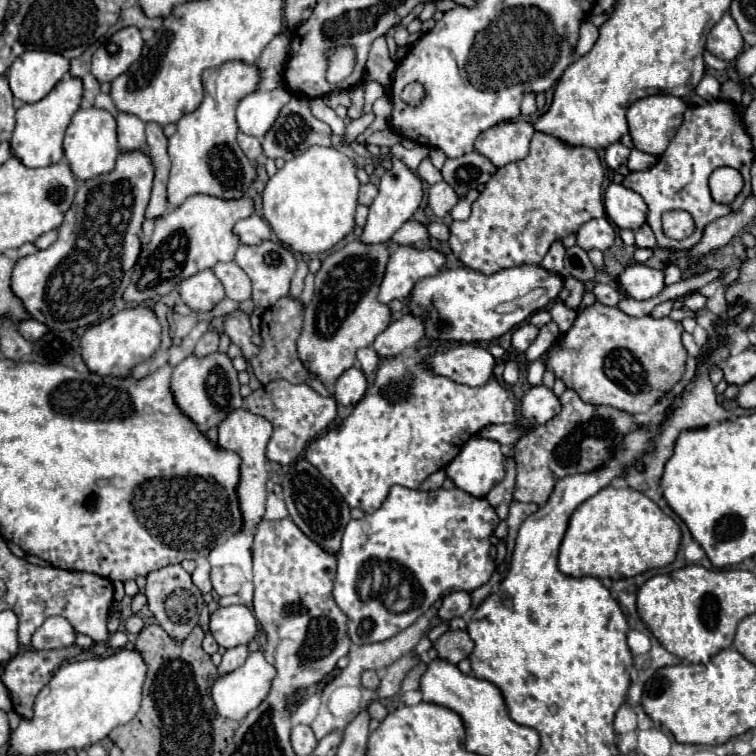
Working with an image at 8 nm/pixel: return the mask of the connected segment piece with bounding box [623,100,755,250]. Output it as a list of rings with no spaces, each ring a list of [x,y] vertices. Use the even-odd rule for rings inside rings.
[[[711,100],[703,106],[689,106],[685,110],[683,124],[677,130],[675,138],[671,140],[669,148],[659,156],[659,160],[651,168],[641,170],[641,172],[629,172],[623,180],[623,186],[637,192],[645,200],[645,204],[649,208],[649,226],[655,232],[657,244],[661,248],[689,250],[691,246],[695,246],[701,240],[703,230],[709,222],[715,222],[717,218],[737,210],[745,202],[745,198],[751,194],[749,170],[751,170],[753,162],[755,162],[755,146],[753,146],[749,128],[741,118],[739,106],[731,100]],[[719,166],[737,168],[745,178],[745,188],[743,188],[741,196],[737,198],[737,202],[733,202],[729,206],[715,204],[709,194],[707,178]],[[669,210],[685,210],[693,216],[695,232],[689,238],[673,240],[673,238],[665,236],[663,226],[661,226],[661,216]]]

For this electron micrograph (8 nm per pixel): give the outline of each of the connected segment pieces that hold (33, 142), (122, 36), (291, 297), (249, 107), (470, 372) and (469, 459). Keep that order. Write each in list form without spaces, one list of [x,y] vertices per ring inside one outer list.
[[[65,74],[55,88],[41,98],[39,102],[25,104],[17,110],[17,126],[11,136],[11,148],[17,158],[29,168],[49,166],[63,158],[63,136],[71,122],[71,116],[79,110],[83,98],[83,82],[81,78],[75,78],[71,74]]]
[[[133,26],[121,28],[95,50],[91,62],[93,76],[99,82],[113,82],[141,56],[141,48],[143,48],[141,32]]]
[[[299,262],[297,272],[295,272],[295,276],[291,280],[289,294],[283,296],[273,308],[267,308],[261,314],[261,338],[263,338],[263,344],[259,348],[259,354],[249,360],[251,368],[253,368],[253,374],[261,384],[269,384],[269,382],[281,380],[281,378],[289,380],[291,384],[301,384],[301,382],[317,378],[315,374],[311,374],[305,368],[305,364],[297,356],[297,338],[301,336],[301,330],[303,330],[303,302],[301,302],[299,294],[303,292],[303,278],[305,278],[307,272],[309,272],[307,264]]]
[[[257,90],[245,96],[237,106],[239,130],[259,140],[269,132],[279,110],[289,102],[289,90]]]
[[[459,344],[459,346],[449,348],[447,352],[431,356],[427,364],[437,374],[447,376],[459,384],[481,386],[491,378],[495,358],[483,346]]]
[[[471,438],[465,442],[461,452],[445,468],[447,476],[455,482],[457,488],[469,492],[471,496],[485,496],[495,484],[505,478],[505,456],[501,454],[501,444],[487,438]]]

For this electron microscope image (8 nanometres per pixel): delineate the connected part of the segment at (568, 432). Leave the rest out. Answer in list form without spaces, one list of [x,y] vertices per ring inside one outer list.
[[[565,390],[559,400],[563,410],[547,424],[527,432],[515,444],[513,456],[517,460],[517,484],[513,498],[517,502],[533,502],[543,506],[561,478],[603,468],[613,458],[613,452],[621,446],[623,438],[639,428],[629,412],[613,406],[583,402],[573,390]]]

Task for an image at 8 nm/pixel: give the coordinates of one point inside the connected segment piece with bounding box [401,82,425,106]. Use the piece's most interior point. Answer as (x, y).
(415, 89)

